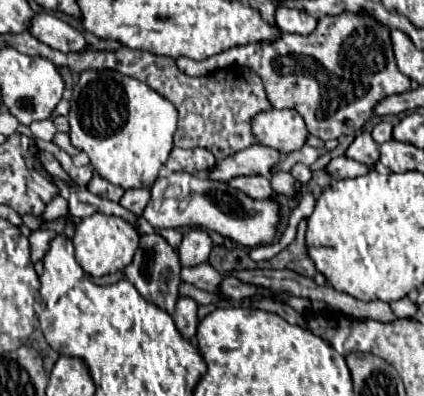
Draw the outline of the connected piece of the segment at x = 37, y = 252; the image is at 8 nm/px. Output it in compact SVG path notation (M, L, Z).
M37 230L33 231L29 236L31 260L35 264L42 260L51 240L57 235L53 230Z

